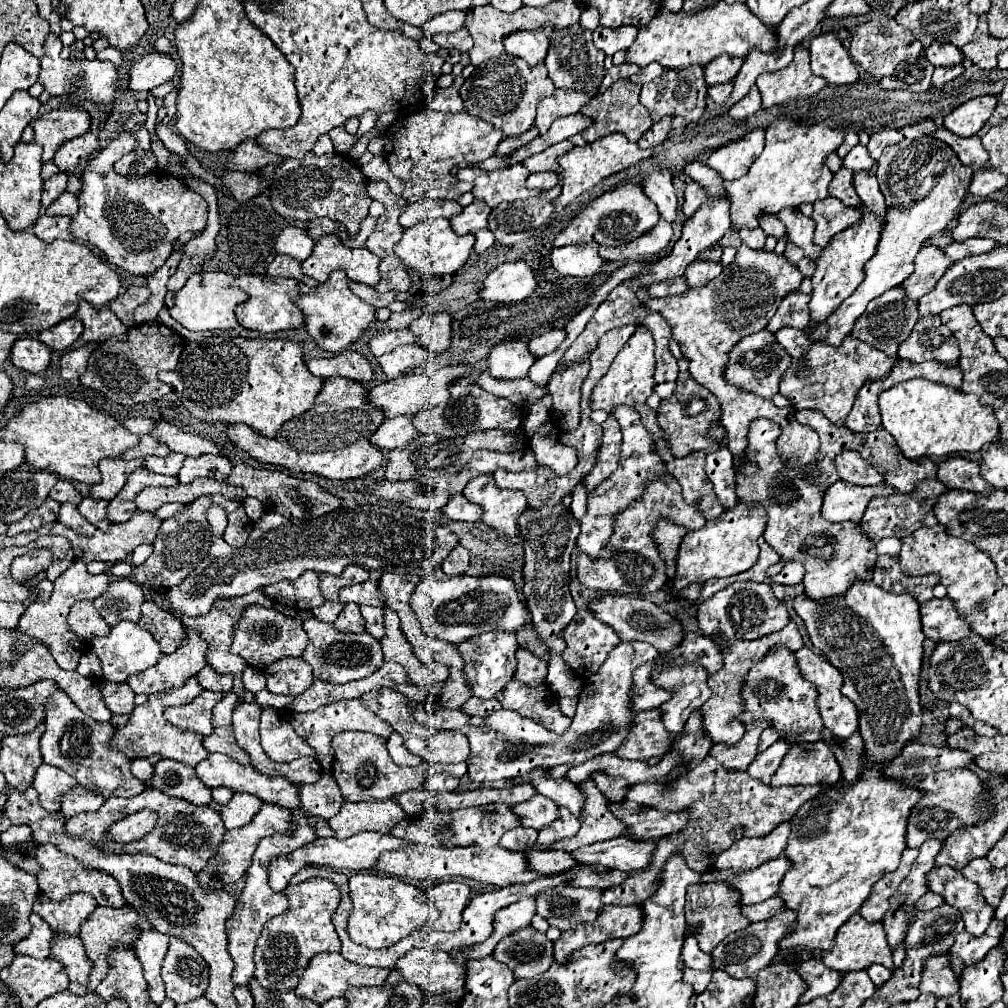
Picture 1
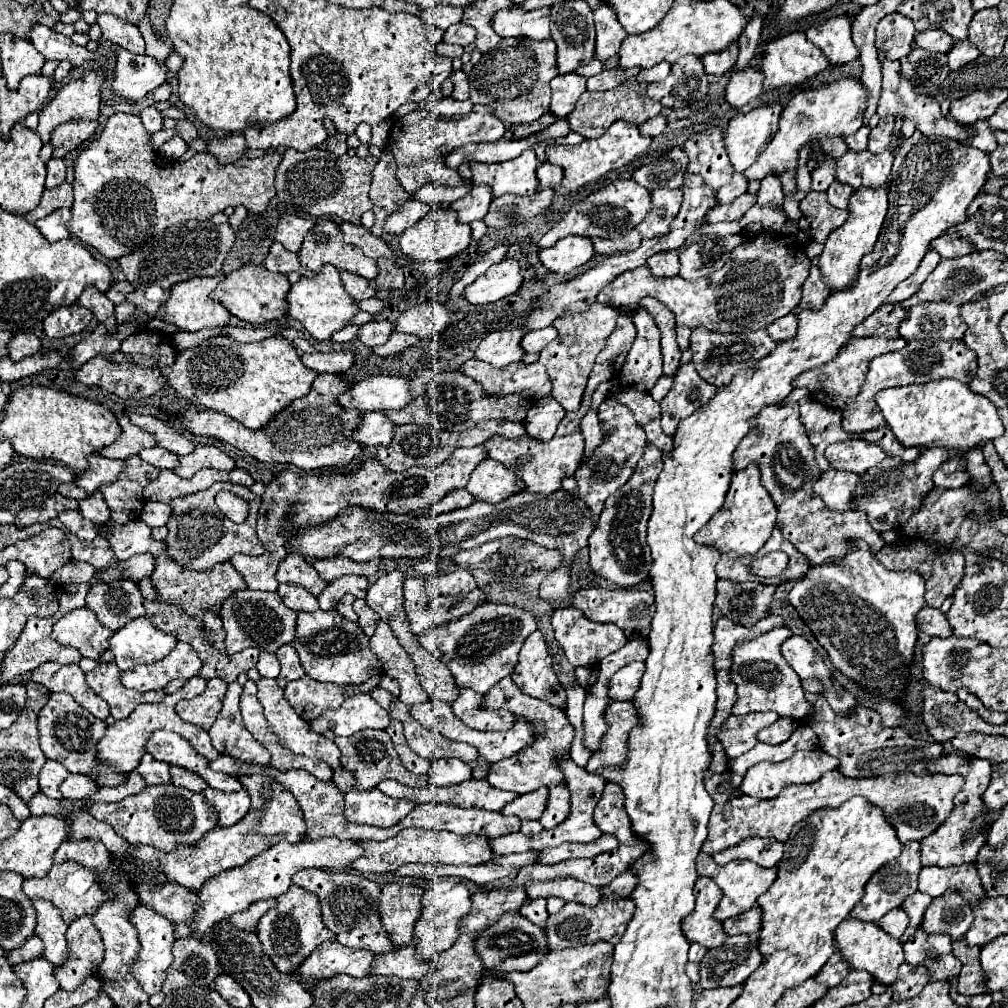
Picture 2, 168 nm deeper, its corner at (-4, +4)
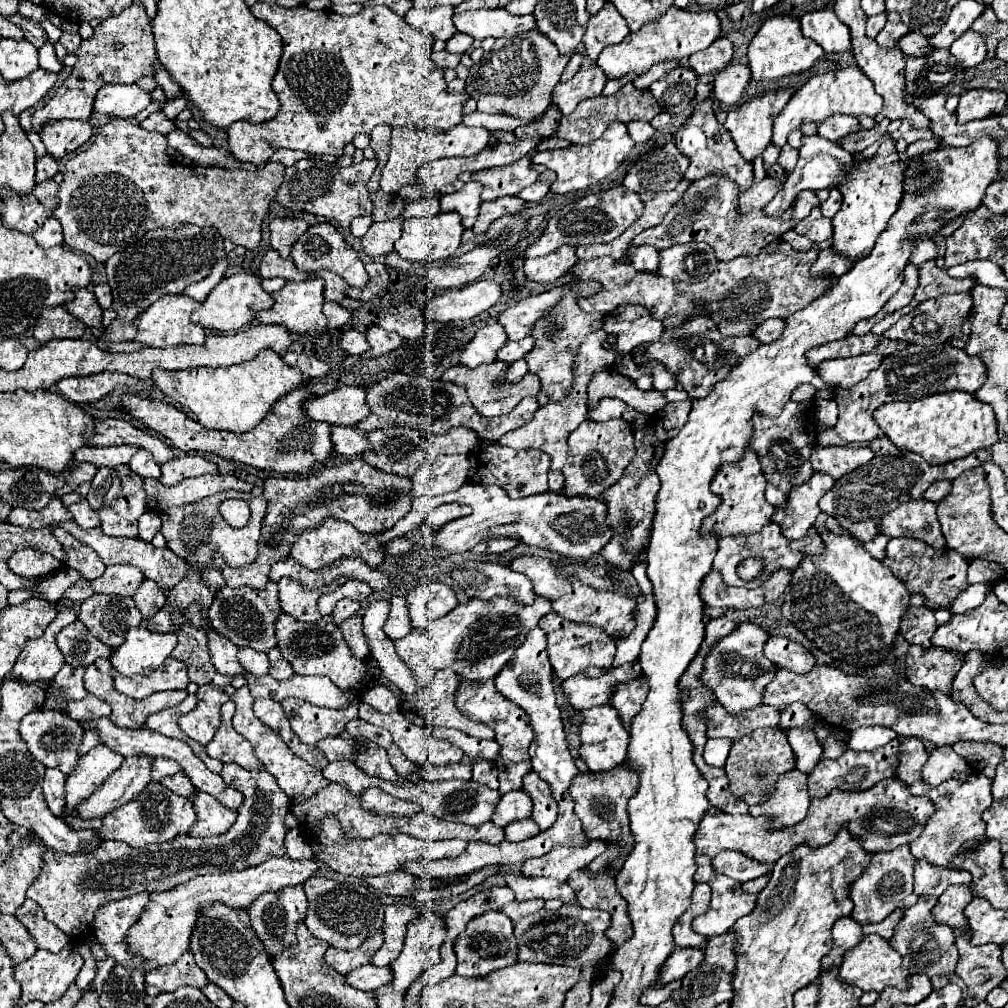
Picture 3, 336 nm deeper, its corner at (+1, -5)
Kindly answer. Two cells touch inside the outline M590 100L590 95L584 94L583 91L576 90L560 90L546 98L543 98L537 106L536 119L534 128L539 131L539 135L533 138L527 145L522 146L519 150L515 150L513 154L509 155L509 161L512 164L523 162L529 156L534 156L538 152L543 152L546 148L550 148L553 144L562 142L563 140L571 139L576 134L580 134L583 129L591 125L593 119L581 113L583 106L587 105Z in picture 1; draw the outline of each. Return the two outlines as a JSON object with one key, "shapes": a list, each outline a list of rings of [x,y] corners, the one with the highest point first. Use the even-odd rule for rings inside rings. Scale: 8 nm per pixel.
{"shapes":[[[[556,89],[551,96],[539,102],[534,128],[539,131],[539,135],[544,134],[554,120],[581,113],[583,106],[587,105],[589,100],[590,95],[584,94],[583,91]]],[[[583,113],[570,114],[569,116],[554,120],[547,132],[538,135],[531,142],[528,142],[527,145],[510,154],[509,161],[512,164],[522,163],[529,156],[534,156],[534,154],[550,148],[553,144],[571,139],[576,134],[580,134],[592,122],[593,119],[585,116]]]]}

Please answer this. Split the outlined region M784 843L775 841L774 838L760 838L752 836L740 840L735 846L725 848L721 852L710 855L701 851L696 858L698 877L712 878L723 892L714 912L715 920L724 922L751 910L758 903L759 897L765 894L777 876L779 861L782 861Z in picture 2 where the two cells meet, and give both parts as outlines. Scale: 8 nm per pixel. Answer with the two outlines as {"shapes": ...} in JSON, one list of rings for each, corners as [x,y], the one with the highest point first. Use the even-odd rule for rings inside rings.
{"shapes":[[[[752,836],[740,840],[735,846],[725,848],[712,855],[717,865],[724,866],[734,860],[754,862],[760,868],[774,868],[782,861],[784,843],[774,838],[760,838]]],[[[701,851],[696,858],[696,869],[698,877],[708,876],[712,878],[723,892],[723,898],[719,901],[714,912],[715,920],[724,922],[728,918],[733,918],[751,910],[753,906],[758,903],[759,897],[765,894],[777,876],[777,867],[774,868],[760,868],[754,862],[743,860],[734,860],[728,862],[726,865],[717,865],[713,861],[712,855]]]]}

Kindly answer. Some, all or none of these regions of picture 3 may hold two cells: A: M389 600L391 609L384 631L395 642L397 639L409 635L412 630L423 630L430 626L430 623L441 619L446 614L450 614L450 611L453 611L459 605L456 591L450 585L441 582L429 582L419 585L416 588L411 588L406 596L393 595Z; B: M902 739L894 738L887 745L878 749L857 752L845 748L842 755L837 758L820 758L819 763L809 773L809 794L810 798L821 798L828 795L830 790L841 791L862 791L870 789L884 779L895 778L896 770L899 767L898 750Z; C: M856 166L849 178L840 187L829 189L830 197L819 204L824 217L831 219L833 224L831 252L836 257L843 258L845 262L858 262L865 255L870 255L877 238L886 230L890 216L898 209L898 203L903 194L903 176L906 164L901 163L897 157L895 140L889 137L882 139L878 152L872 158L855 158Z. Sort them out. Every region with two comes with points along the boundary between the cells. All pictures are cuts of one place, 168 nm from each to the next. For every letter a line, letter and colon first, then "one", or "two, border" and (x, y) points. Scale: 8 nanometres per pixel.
A: two, border (405, 596), (410, 624), (413, 629)
B: one
C: two, border (837, 188), (841, 193), (842, 202), (841, 207), (831, 220)

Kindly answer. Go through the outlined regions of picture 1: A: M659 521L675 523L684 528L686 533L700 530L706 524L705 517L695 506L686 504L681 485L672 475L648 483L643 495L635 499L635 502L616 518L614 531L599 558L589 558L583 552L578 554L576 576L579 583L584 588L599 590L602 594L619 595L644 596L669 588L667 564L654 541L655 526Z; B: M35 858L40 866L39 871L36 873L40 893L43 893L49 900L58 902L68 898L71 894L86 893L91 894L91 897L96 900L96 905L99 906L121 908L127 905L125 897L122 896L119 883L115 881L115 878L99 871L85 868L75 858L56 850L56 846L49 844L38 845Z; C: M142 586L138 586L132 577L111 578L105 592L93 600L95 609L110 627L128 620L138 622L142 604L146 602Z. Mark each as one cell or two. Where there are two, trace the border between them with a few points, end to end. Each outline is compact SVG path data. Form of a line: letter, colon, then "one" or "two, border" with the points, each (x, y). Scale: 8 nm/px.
A: one
B: one
C: one

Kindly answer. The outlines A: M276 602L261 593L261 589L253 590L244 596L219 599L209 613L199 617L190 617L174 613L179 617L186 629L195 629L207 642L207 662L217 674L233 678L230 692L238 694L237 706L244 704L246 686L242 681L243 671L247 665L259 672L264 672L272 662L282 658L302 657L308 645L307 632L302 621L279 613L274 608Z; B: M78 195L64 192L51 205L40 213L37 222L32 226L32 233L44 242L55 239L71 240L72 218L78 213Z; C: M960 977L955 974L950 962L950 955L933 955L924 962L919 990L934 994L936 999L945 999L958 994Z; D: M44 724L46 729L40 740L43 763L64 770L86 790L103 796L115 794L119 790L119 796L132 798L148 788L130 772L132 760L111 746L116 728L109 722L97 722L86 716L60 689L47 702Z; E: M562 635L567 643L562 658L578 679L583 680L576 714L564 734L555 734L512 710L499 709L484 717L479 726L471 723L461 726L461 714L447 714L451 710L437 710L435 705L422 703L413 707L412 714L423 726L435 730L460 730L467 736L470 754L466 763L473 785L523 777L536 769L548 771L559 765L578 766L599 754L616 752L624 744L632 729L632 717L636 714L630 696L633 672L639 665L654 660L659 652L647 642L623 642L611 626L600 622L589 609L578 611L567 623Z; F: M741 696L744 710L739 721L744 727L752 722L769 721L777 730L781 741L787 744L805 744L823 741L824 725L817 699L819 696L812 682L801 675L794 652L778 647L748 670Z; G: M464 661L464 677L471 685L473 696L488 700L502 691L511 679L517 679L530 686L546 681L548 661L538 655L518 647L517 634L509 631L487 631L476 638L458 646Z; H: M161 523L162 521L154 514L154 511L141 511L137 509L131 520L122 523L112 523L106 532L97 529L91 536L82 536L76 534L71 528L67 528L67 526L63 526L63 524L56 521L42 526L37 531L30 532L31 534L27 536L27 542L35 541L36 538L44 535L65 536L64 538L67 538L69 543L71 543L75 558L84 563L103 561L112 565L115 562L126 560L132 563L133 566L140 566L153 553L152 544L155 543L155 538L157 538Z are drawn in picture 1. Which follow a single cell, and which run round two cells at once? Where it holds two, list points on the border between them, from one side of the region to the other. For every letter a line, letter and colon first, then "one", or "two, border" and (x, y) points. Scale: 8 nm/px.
A: two, border (273, 608), (262, 605), (248, 606), (235, 622), (230, 649), (248, 664)
B: two, border (42, 211), (51, 215), (64, 214), (71, 218)
C: one
D: one
E: two, border (622, 641), (608, 654), (598, 669), (583, 680)
F: one
G: two, border (518, 647), (515, 651), (517, 663), (514, 669), (514, 678)
H: two, border (151, 545), (149, 543), (142, 543), (130, 555), (129, 561)

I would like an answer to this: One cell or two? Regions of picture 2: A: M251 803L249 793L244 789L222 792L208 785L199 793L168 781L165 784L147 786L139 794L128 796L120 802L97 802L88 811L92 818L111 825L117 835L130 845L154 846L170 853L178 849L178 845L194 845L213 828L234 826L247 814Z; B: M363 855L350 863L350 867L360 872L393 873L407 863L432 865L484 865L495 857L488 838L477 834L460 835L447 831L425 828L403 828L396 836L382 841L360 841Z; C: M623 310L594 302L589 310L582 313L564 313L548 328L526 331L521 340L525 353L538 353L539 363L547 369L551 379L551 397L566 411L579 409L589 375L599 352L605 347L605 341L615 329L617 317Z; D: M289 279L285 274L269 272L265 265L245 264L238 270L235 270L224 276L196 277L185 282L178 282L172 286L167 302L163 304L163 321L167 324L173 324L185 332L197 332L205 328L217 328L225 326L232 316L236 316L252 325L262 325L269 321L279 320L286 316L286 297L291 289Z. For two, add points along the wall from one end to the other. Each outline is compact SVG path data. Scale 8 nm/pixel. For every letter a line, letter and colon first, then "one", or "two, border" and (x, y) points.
A: two, border (203, 793), (203, 796), (216, 814), (216, 824), (218, 826)
B: one
C: two, border (553, 325), (557, 336), (538, 353)
D: two, border (219, 277), (209, 297), (232, 315)

